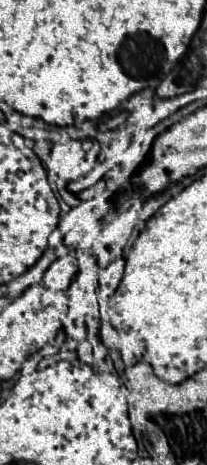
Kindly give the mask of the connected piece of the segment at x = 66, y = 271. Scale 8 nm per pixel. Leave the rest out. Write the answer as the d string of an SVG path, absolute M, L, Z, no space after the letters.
M70 253L70 255L62 255L58 257L46 271L44 271L44 285L48 289L54 289L54 291L60 291L60 289L66 289L72 275L80 269L80 263L78 259Z

